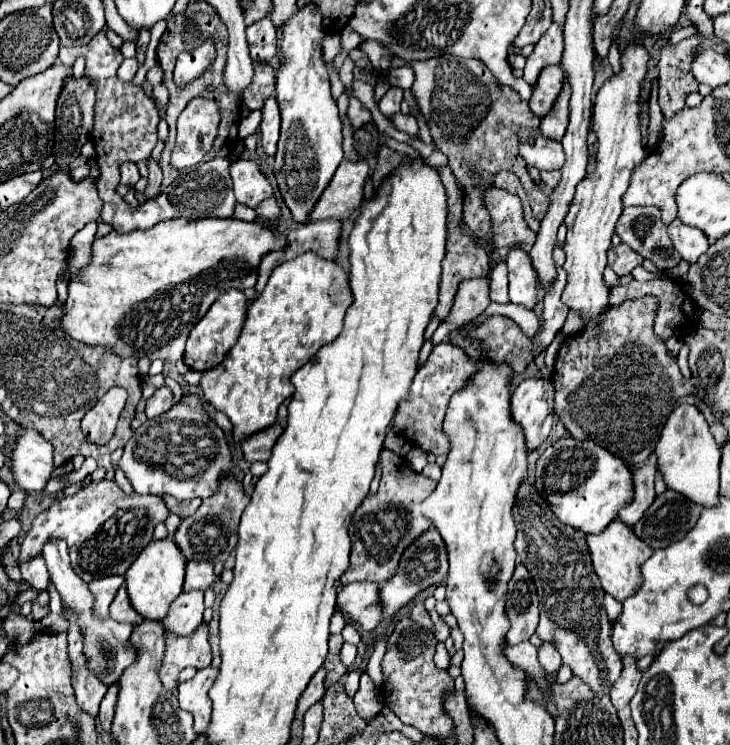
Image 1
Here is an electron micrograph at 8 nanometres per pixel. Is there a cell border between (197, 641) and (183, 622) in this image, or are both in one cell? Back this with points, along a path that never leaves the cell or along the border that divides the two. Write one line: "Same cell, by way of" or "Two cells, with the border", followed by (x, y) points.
Two cells, with the border (164, 629), (170, 631), (172, 634), (175, 635), (187, 636), (190, 635), (193, 631), (195, 631), (195, 629), (197, 629), (197, 627), (204, 621)

